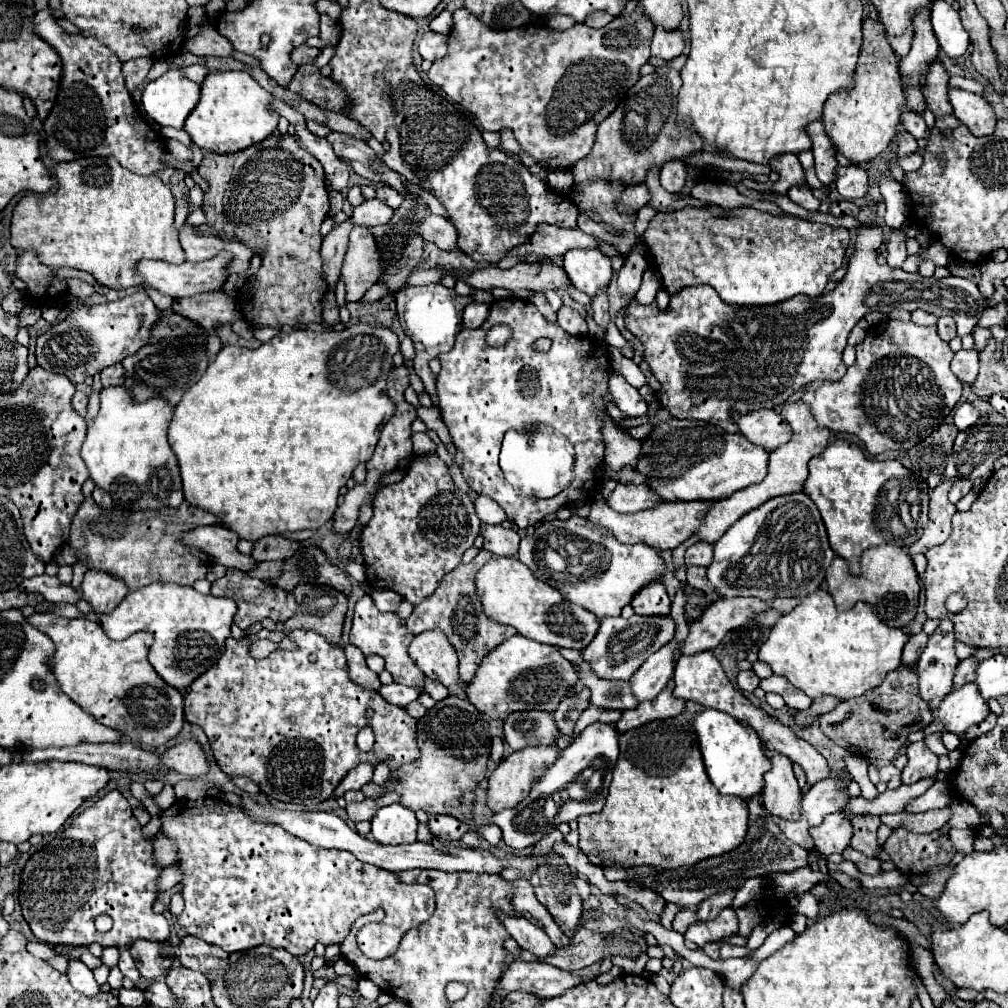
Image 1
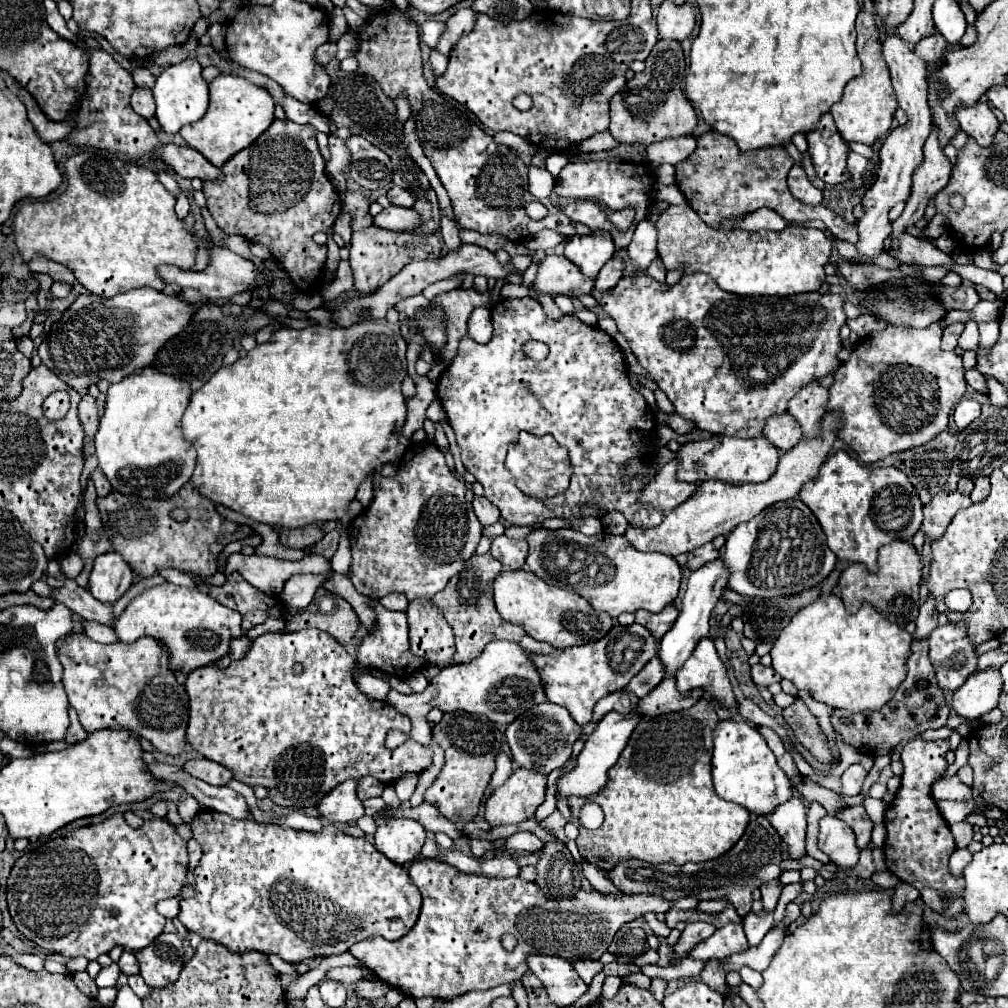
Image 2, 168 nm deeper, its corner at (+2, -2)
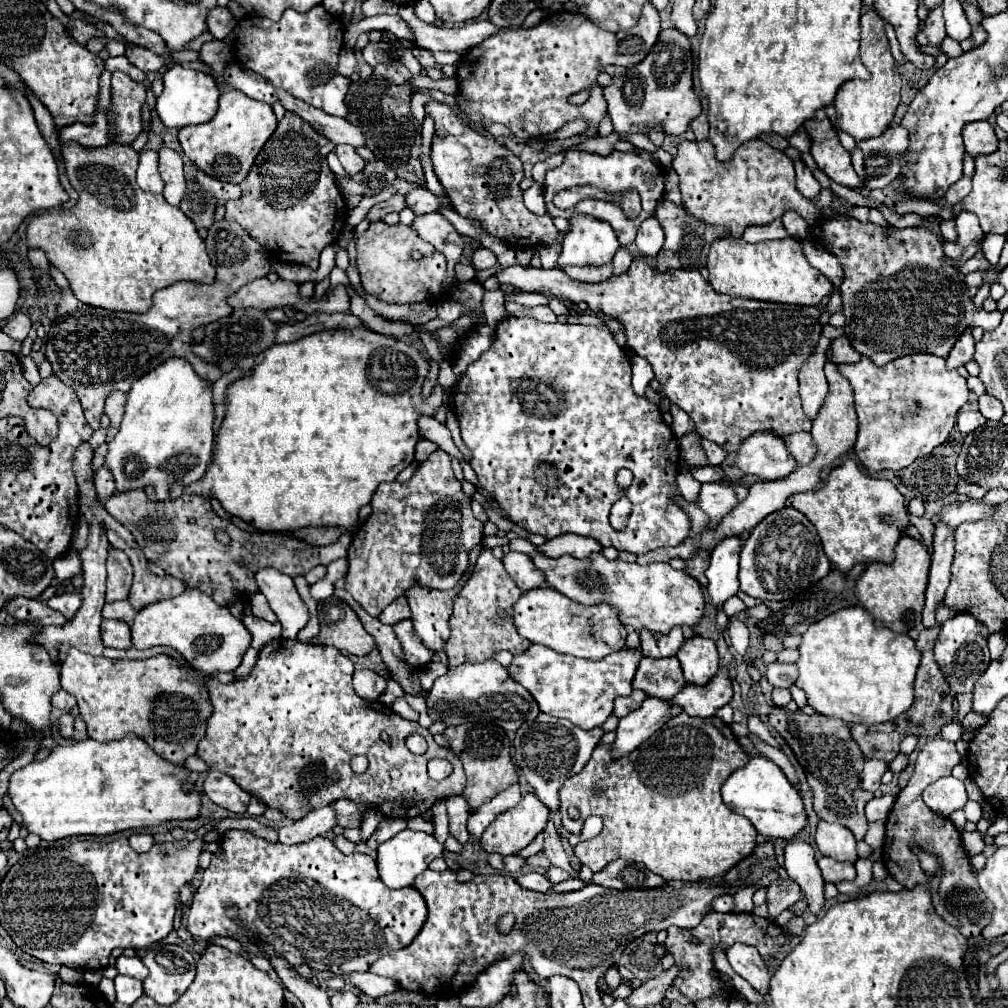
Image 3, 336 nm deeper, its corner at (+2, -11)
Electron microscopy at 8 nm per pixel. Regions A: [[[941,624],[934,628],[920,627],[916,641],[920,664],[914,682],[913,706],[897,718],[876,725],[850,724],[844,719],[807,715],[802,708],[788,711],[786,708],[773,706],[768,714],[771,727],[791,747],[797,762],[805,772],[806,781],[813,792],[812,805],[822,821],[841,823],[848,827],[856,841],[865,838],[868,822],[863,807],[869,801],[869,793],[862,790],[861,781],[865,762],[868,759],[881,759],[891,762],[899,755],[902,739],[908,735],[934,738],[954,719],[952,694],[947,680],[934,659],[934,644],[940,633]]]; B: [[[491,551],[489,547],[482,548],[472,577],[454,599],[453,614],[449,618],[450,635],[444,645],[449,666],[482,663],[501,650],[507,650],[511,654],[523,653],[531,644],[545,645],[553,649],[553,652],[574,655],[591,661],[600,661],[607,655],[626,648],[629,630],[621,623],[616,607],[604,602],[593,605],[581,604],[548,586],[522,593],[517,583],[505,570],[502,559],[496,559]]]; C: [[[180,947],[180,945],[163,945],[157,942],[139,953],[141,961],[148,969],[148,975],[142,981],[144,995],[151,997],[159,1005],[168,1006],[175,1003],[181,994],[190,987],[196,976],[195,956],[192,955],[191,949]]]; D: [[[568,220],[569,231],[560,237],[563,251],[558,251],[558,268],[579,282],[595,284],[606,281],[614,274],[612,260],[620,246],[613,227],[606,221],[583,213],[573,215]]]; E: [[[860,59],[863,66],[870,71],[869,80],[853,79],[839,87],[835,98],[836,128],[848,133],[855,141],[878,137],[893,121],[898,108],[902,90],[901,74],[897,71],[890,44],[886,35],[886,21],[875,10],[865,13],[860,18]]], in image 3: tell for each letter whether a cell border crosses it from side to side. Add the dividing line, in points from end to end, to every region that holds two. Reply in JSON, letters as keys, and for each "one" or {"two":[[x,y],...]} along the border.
{"A":{"two":[[852,724],[852,737],[867,759]]},"B":{"two":[[522,593],[513,604],[513,624],[516,630],[532,643]]},"C":"one","D":{"two":[[611,263],[568,265],[562,268]]},"E":"one"}

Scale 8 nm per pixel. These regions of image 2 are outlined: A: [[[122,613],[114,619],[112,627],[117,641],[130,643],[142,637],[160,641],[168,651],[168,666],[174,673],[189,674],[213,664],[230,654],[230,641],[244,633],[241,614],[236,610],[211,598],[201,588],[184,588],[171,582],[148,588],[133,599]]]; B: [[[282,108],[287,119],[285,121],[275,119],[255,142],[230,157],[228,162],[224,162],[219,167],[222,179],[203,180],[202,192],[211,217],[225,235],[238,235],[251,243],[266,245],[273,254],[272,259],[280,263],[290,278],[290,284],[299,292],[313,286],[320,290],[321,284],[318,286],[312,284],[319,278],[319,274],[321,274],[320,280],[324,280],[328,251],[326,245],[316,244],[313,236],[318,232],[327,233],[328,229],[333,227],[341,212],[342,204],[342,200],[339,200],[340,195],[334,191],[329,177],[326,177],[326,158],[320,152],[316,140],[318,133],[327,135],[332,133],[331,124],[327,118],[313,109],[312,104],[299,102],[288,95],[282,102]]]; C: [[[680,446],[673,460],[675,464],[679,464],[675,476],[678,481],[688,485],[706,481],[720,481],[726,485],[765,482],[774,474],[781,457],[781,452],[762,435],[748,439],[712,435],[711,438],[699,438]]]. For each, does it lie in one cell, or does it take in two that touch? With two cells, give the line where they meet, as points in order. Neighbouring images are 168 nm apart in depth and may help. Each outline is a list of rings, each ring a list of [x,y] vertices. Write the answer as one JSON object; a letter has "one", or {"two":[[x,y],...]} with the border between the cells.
{"A":"one","B":{"two":[[287,119],[296,123],[311,125],[318,132]]},"C":"one"}

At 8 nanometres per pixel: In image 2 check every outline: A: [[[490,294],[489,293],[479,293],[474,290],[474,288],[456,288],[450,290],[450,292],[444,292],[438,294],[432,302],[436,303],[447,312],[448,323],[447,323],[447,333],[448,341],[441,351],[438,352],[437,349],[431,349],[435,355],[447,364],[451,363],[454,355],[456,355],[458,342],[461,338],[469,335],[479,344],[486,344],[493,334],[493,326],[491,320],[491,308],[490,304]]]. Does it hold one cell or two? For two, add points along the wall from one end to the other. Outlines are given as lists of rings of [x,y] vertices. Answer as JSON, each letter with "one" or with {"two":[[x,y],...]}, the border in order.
{"A":{"two":[[488,306],[478,306],[470,312],[467,318],[468,334]]}}

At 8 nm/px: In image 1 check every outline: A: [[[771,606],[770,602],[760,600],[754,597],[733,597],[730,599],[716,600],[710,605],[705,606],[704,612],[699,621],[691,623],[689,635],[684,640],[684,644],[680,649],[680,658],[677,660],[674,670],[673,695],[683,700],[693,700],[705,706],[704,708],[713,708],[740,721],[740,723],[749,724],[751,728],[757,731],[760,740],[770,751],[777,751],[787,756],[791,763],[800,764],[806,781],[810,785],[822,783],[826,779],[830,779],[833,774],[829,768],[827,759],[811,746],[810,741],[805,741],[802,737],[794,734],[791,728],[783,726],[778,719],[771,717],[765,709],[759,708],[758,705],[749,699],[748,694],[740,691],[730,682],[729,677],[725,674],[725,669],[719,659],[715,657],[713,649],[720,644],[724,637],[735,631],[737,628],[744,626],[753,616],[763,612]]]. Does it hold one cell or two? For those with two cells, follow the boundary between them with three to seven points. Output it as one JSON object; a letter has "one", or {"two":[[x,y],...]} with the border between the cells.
{"A":{"two":[[711,651],[706,649],[682,655]]}}

